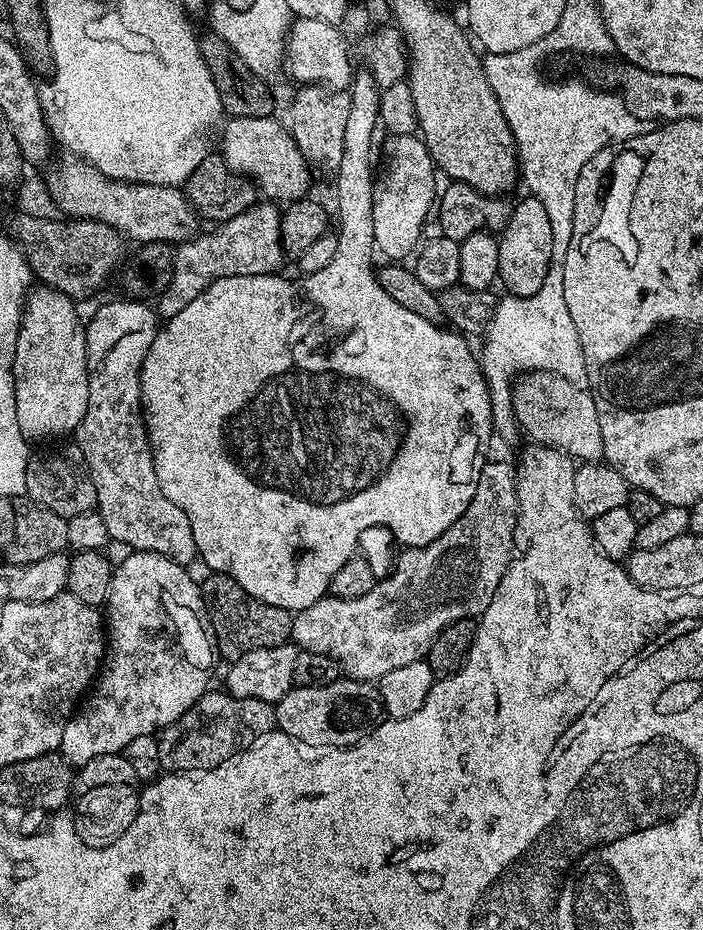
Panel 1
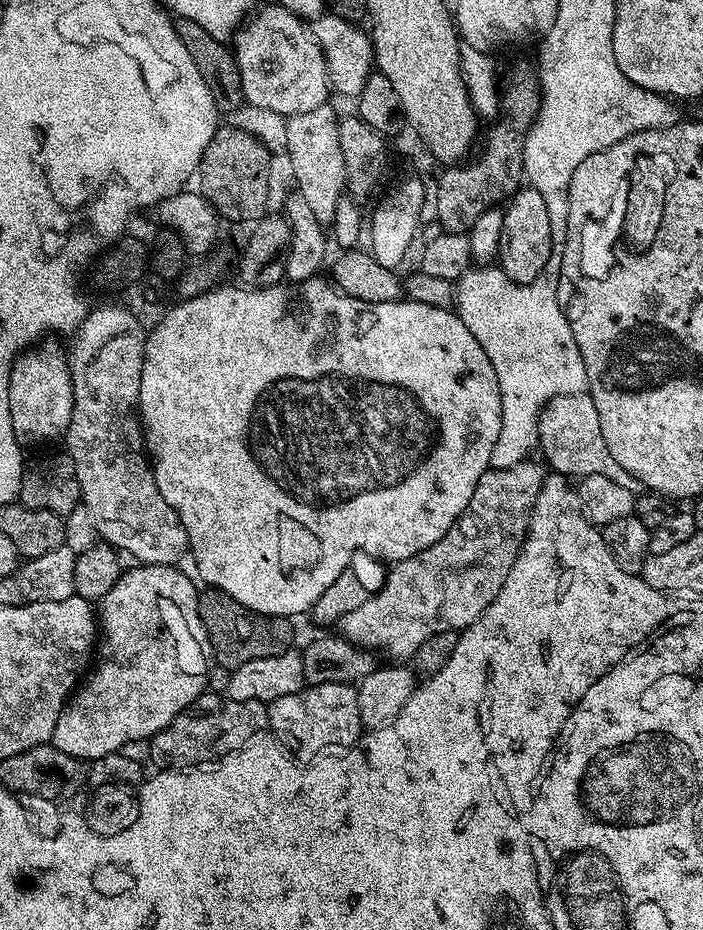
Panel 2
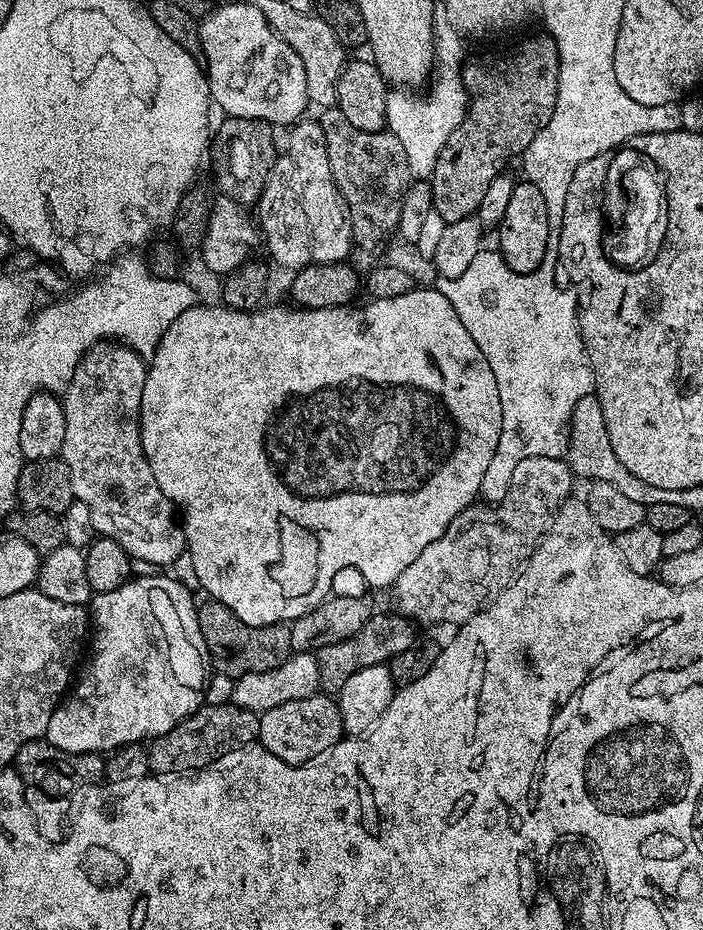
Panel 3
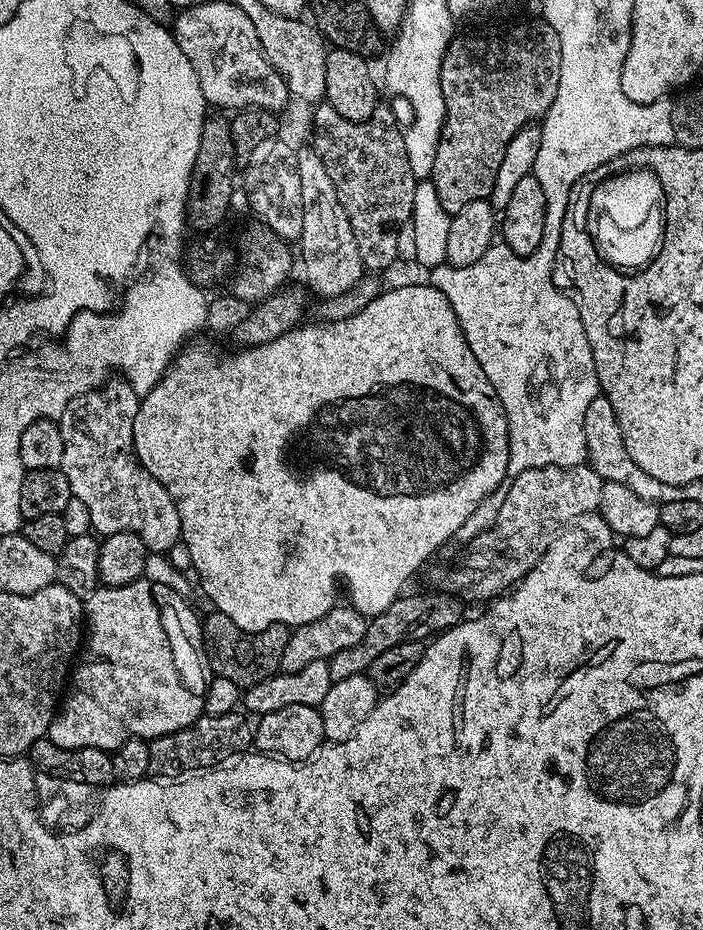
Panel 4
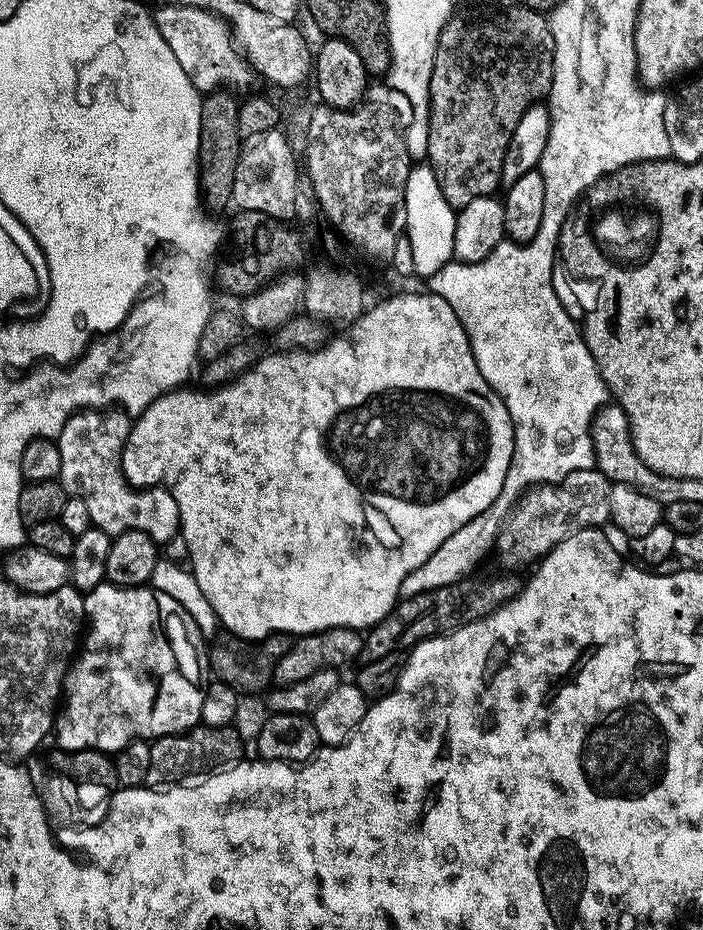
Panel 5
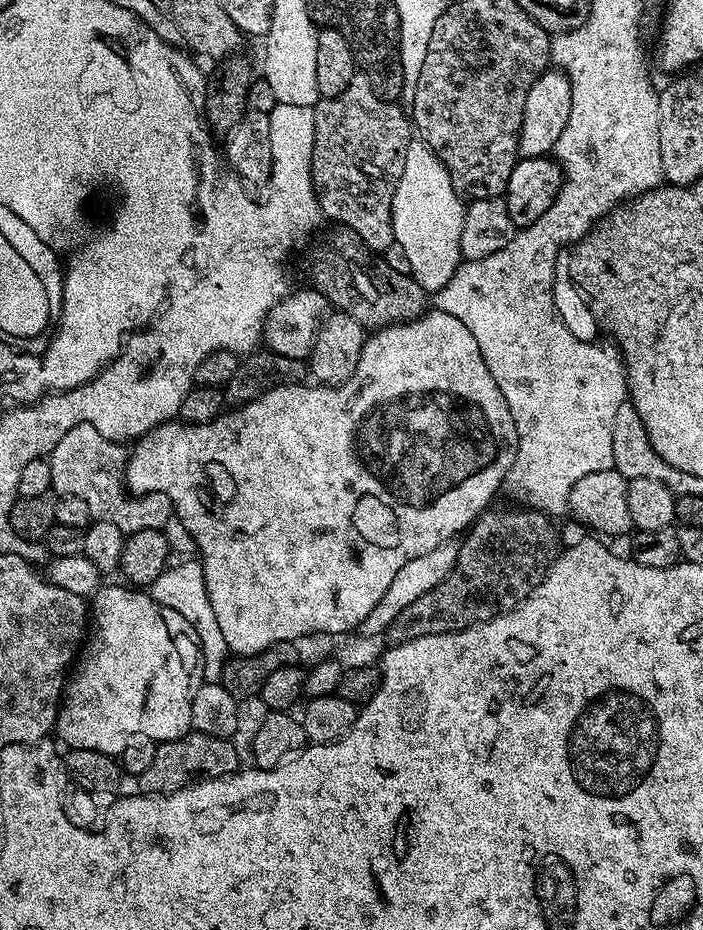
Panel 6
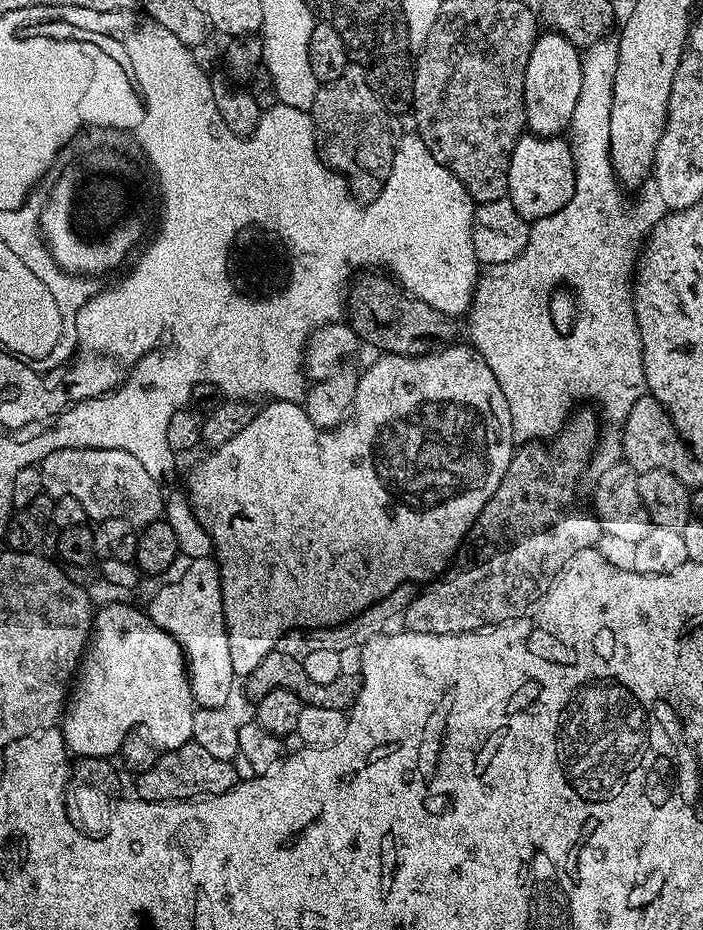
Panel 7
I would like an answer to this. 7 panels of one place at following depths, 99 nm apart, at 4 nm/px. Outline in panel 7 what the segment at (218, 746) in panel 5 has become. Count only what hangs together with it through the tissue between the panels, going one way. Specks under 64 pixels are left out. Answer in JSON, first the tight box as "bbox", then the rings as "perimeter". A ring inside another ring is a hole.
{"bbox":[135,742,238,804],"perimeter":[[[189,742],[180,748],[161,751],[150,770],[135,777],[135,795],[147,804],[167,804],[170,800],[196,798],[201,794],[217,796],[236,787],[238,777],[232,767],[229,761],[213,758],[207,750],[202,750],[202,746]]]}

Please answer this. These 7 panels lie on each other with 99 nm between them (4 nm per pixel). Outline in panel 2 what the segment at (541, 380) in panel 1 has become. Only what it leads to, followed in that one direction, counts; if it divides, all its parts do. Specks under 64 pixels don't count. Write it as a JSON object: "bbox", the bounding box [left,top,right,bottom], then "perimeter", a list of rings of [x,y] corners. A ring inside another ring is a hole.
{"bbox":[536,392,641,494],"perimeter":[[[584,392],[555,396],[541,408],[536,421],[540,435],[538,448],[539,451],[544,451],[543,459],[553,473],[569,478],[602,474],[610,478],[610,482],[618,482],[618,486],[623,486],[634,494],[641,491],[638,478],[626,474],[626,470],[622,470],[622,466],[614,462],[614,454],[606,450],[606,438],[602,438],[602,422],[598,422],[598,406],[594,406],[591,396]]]}

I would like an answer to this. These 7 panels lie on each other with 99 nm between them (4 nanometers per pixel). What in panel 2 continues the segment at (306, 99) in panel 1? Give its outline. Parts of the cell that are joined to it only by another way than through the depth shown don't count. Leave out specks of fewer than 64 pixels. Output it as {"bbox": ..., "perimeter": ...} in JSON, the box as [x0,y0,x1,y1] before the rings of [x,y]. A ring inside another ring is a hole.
{"bbox":[286,106,345,226],"perimeter":[[[331,106],[306,110],[302,114],[287,117],[286,146],[290,176],[298,187],[298,195],[306,198],[314,218],[323,226],[335,221],[338,202],[345,195],[344,163],[342,148],[338,142],[338,112]]]}

